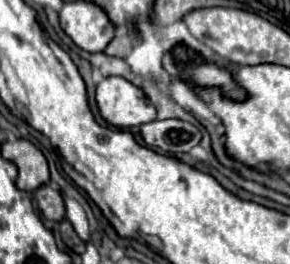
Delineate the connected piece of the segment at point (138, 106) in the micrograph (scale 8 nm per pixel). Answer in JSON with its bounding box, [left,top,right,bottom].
[97,77,157,127]

